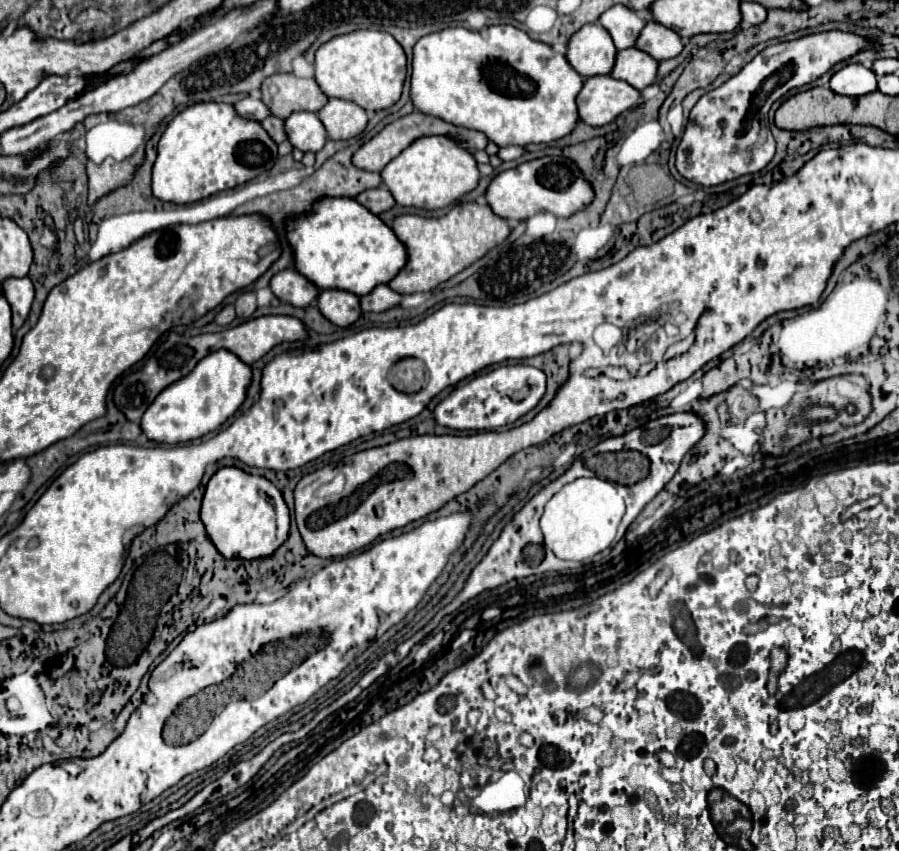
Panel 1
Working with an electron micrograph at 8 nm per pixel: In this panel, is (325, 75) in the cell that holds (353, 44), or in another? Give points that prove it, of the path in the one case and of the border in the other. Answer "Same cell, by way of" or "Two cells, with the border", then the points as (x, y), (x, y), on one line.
Same cell, by way of (334, 57)

